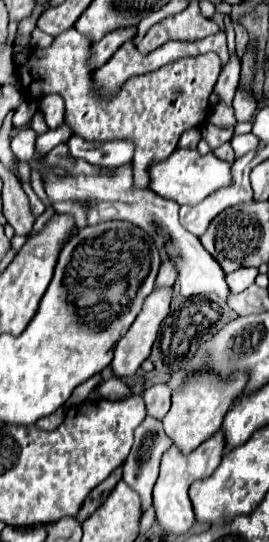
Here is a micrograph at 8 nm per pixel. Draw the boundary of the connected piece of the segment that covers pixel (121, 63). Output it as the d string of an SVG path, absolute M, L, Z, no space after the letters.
M219 31L217 35L209 35L201 41L193 41L193 43L183 43L183 41L171 41L171 43L165 43L163 47L159 47L157 51L149 53L149 55L141 55L133 43L125 43L123 47L117 49L117 53L103 65L95 71L95 87L99 91L103 91L103 95L115 95L119 91L119 87L131 79L131 77L137 77L137 75L145 75L145 73L151 73L151 71L157 71L159 67L175 61L175 59L183 59L183 57L195 57L195 55L203 55L203 53L209 53L209 51L215 51L223 65L229 61L229 53L227 53L227 41L225 41L225 33Z

